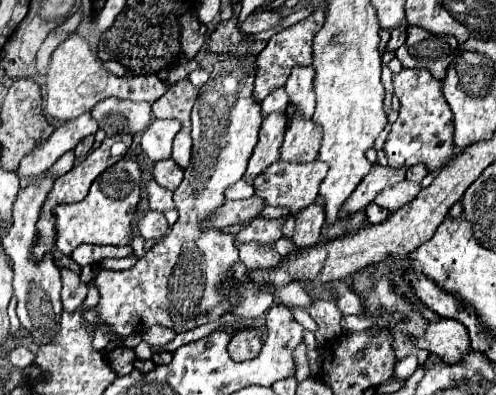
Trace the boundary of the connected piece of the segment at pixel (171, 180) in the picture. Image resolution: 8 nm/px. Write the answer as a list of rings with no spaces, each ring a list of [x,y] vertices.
[[[173,158],[159,160],[153,166],[153,180],[167,190],[177,190],[183,180],[183,170],[173,162]]]

